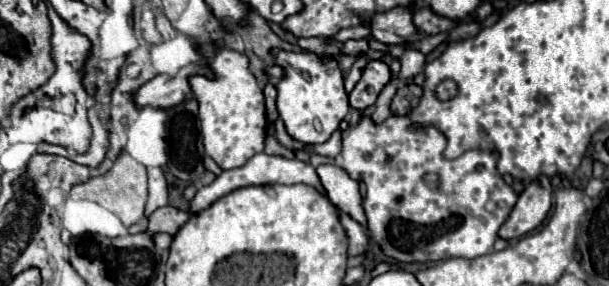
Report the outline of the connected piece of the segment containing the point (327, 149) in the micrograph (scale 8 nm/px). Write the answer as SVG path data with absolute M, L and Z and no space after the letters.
M337 129L331 137L329 137L329 141L325 141L325 143L321 143L321 145L311 145L311 147L307 147L309 151L313 151L313 153L319 153L319 155L325 155L325 157L337 157L339 153L341 153L341 131Z

